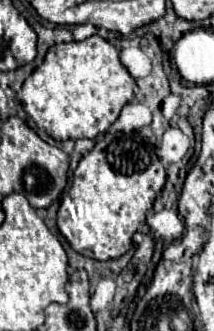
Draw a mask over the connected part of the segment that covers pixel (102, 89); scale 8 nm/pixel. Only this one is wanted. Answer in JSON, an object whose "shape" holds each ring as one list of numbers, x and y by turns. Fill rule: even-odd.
{"shape":[[92,35,84,41,72,41,72,43,60,43,48,49,44,63,34,69,34,73,24,81,18,101,22,103,22,109,34,119,36,127,46,131,56,141,66,139,80,139,88,137,94,139,98,133,104,133,120,115,122,107,132,101,134,97,134,79,126,71,126,67,120,63,118,51,100,35]]}

